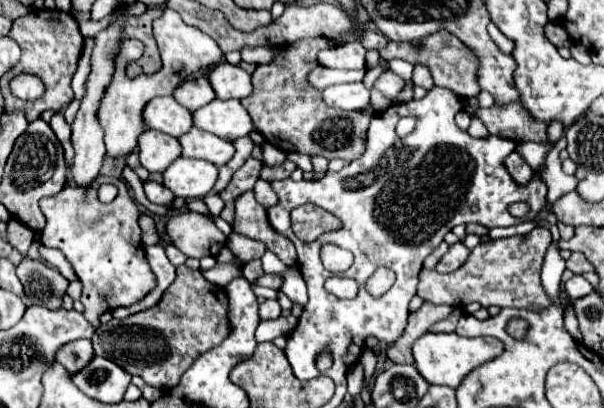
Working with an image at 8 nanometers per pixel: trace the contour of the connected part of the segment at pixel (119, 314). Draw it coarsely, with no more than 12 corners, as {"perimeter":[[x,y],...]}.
{"perimeter":[[161,244],[147,248],[147,262],[157,278],[149,296],[129,308],[111,310],[113,318],[155,306],[175,280],[175,266]]}

